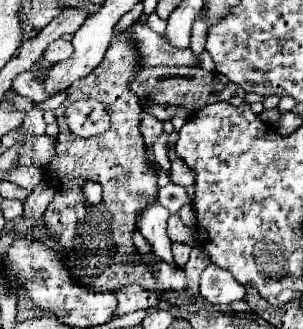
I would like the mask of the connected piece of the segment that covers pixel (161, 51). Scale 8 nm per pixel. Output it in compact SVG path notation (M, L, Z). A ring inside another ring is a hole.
M143 24L133 28L133 38L139 44L143 66L197 66L197 56L191 48L177 50L167 44L165 36L155 34Z

